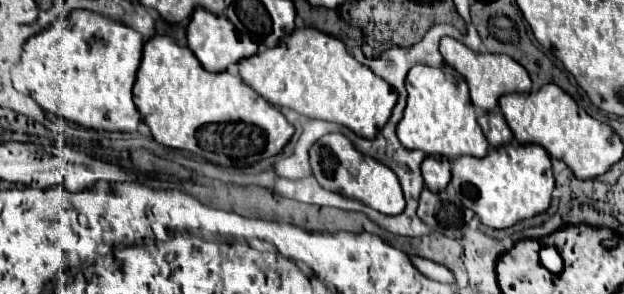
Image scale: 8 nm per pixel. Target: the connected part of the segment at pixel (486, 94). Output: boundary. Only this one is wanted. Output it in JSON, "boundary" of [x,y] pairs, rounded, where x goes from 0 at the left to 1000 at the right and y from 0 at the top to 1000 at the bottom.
{"boundary":[[[712,122],[705,136],[705,184],[712,190],[715,218],[721,218],[728,238],[734,238],[747,265],[756,354],[772,374],[792,374],[798,354],[798,333],[804,320],[849,313],[849,259],[846,259],[843,231],[833,224],[827,204],[821,204],[811,184],[769,184],[721,122]]]}

